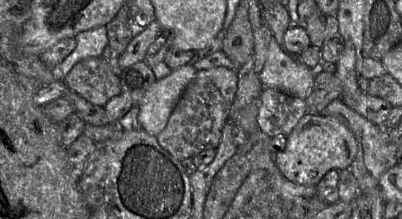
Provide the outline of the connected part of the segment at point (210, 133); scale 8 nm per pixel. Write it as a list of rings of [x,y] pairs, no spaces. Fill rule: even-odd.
[[[227,67],[197,71],[173,109],[166,127],[156,135],[157,141],[173,157],[192,158],[203,150],[216,149],[229,119],[237,90],[237,72]]]

